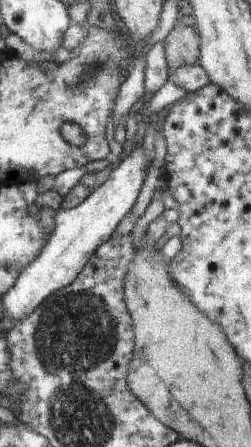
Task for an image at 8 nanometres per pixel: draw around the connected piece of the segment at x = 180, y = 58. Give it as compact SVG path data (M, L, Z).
M177 23L165 38L164 54L169 71L184 65L196 65L200 56L200 41L194 28Z

